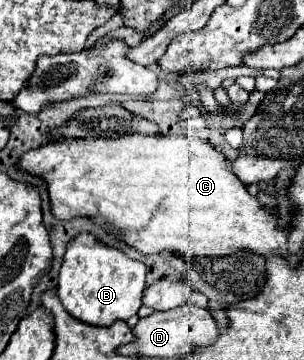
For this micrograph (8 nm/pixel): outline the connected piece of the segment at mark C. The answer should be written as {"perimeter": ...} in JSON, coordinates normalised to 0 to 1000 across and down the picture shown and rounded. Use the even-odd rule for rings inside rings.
{"perimeter":[[[438,372],[438,378],[391,378],[391,383],[293,383],[293,389],[240,389],[240,383],[201,383],[188,394],[168,394],[155,406],[135,406],[122,417],[95,417],[69,433],[63,461],[102,483],[122,483],[135,494],[155,500],[161,511],[161,550],[168,550],[168,583],[181,594],[181,606],[194,611],[227,611],[247,600],[299,600],[319,611],[319,622],[345,628],[352,639],[385,639],[398,650],[398,661],[451,689],[470,706],[523,706],[536,694],[556,694],[569,706],[609,706],[622,717],[641,711],[747,711],[760,700],[780,694],[826,694],[839,706],[944,706],[944,633],[918,639],[911,633],[911,600],[891,594],[885,583],[872,583],[852,556],[839,544],[826,544],[813,533],[813,522],[793,511],[793,500],[753,472],[753,450],[740,444],[740,433],[727,422],[714,422],[694,400],[648,389],[648,383],[622,383],[622,378],[470,378],[470,372]]]}

